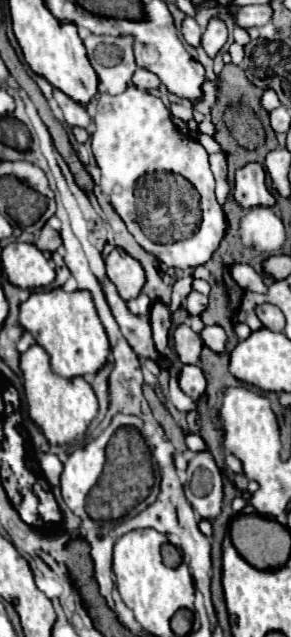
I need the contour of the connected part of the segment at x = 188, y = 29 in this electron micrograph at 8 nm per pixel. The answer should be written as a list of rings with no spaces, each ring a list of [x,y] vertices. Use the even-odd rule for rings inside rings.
[[[185,18],[183,20],[181,34],[183,34],[183,38],[185,38],[187,44],[191,44],[193,48],[199,48],[199,44],[201,44],[201,28],[195,22],[195,18]]]

